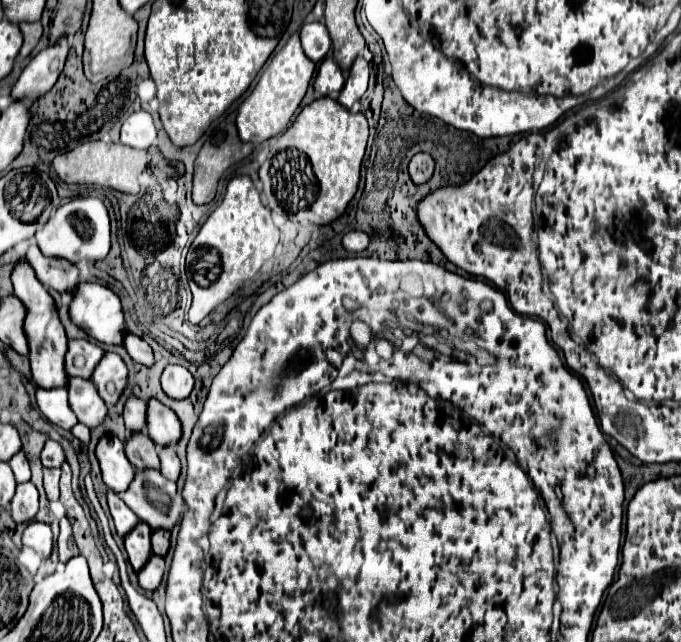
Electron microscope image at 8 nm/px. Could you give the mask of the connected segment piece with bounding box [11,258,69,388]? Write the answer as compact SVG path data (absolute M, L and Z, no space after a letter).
M21 258L13 272L11 272L11 282L15 288L15 296L25 304L27 308L27 318L25 318L25 334L29 338L29 358L31 358L31 372L33 372L33 382L39 388L59 388L65 386L65 380L69 380L65 372L65 348L67 348L67 336L65 328L57 316L57 308L53 298L49 296L47 288L37 280L33 268L27 264L25 258Z

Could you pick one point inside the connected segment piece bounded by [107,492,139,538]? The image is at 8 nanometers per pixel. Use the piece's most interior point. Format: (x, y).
(124, 520)

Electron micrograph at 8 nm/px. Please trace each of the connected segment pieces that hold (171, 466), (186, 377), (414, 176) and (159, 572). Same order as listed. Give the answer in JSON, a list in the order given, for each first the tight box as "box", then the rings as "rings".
[{"box":[159,446,181,482],"rings":[[[167,446],[167,448],[159,448],[159,458],[161,458],[161,474],[167,478],[167,480],[173,480],[177,482],[179,474],[181,474],[181,462],[177,458],[177,452],[173,446]]]},{"box":[161,364,193,400],"rings":[[[169,364],[163,370],[161,376],[161,384],[163,384],[163,392],[175,400],[183,400],[191,394],[193,390],[193,376],[187,368],[177,366],[177,364]]]},{"box":[409,154,435,184],"rings":[[[415,154],[409,162],[409,176],[413,184],[425,184],[433,176],[435,162],[429,154]]]},{"box":[139,556,165,590],"rings":[[[151,556],[149,562],[145,564],[145,568],[139,572],[139,586],[143,590],[157,590],[161,580],[163,580],[163,574],[165,574],[165,562],[161,556]]]}]

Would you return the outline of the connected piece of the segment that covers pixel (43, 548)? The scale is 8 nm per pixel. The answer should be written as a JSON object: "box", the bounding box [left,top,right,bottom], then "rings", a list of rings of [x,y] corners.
{"box":[23,522,53,558],"rings":[[[31,522],[27,524],[23,532],[23,544],[31,546],[41,558],[49,558],[53,538],[51,538],[51,528],[45,522]]]}

